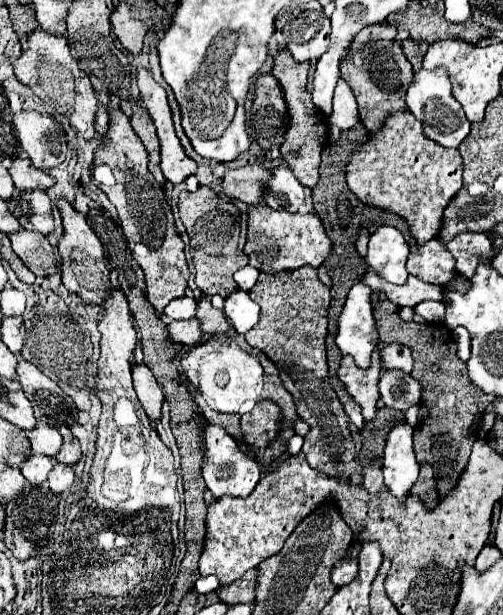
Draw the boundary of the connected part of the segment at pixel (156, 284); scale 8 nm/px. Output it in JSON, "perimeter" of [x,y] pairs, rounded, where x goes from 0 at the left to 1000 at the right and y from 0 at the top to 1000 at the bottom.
{"perimeter":[[[245,180],[221,184],[217,213],[209,216],[197,242],[189,246],[181,288],[185,288],[185,298],[229,333],[245,382],[252,385],[252,395],[256,395],[256,408],[268,418],[268,424],[280,431],[280,437],[288,441],[292,486],[320,512],[328,493],[368,480],[376,434],[364,411],[364,392],[356,379],[348,376],[340,337],[328,327],[324,304],[316,304],[316,298],[300,288],[292,275],[292,262],[296,262],[292,246],[280,226],[268,220],[256,200],[256,190]]]}

